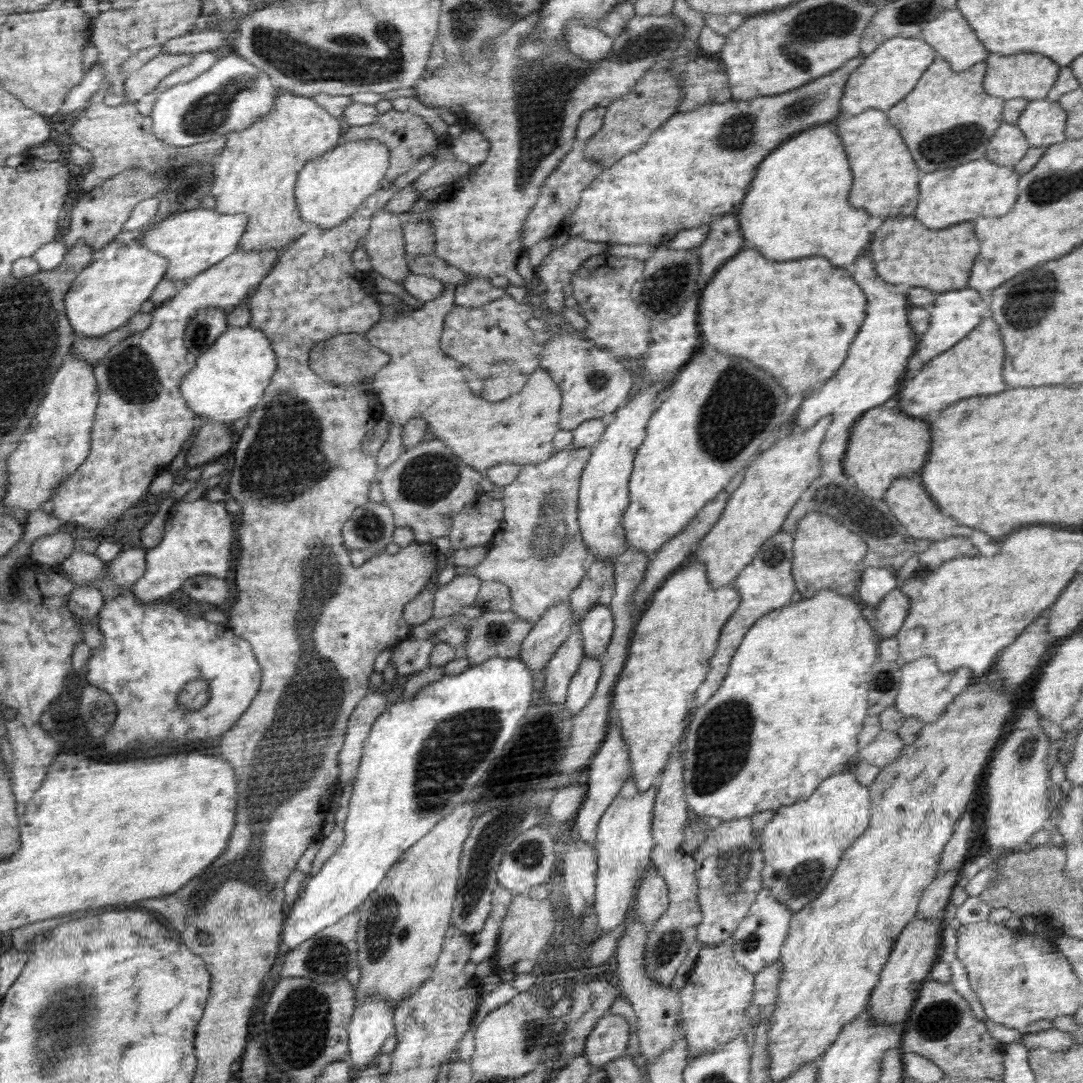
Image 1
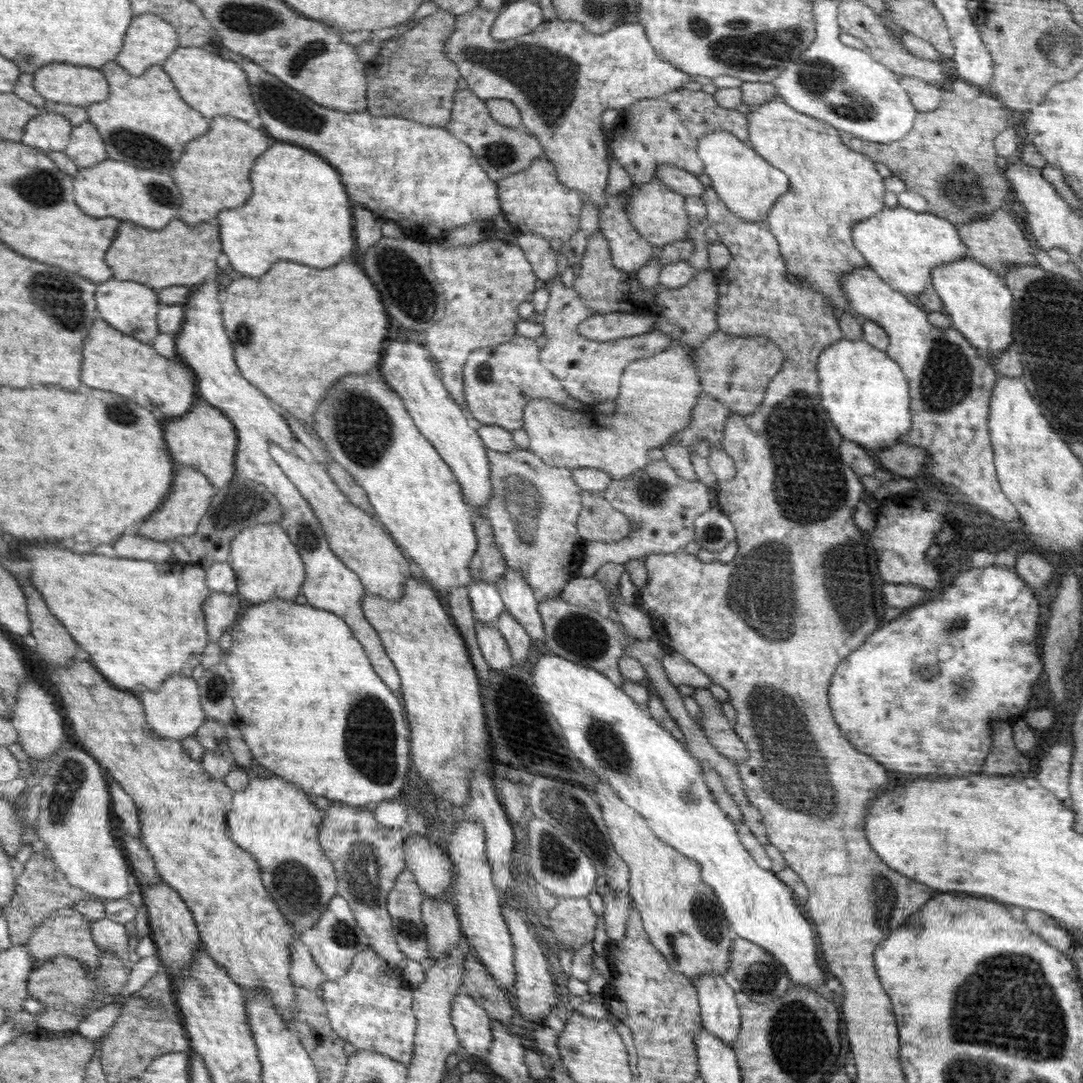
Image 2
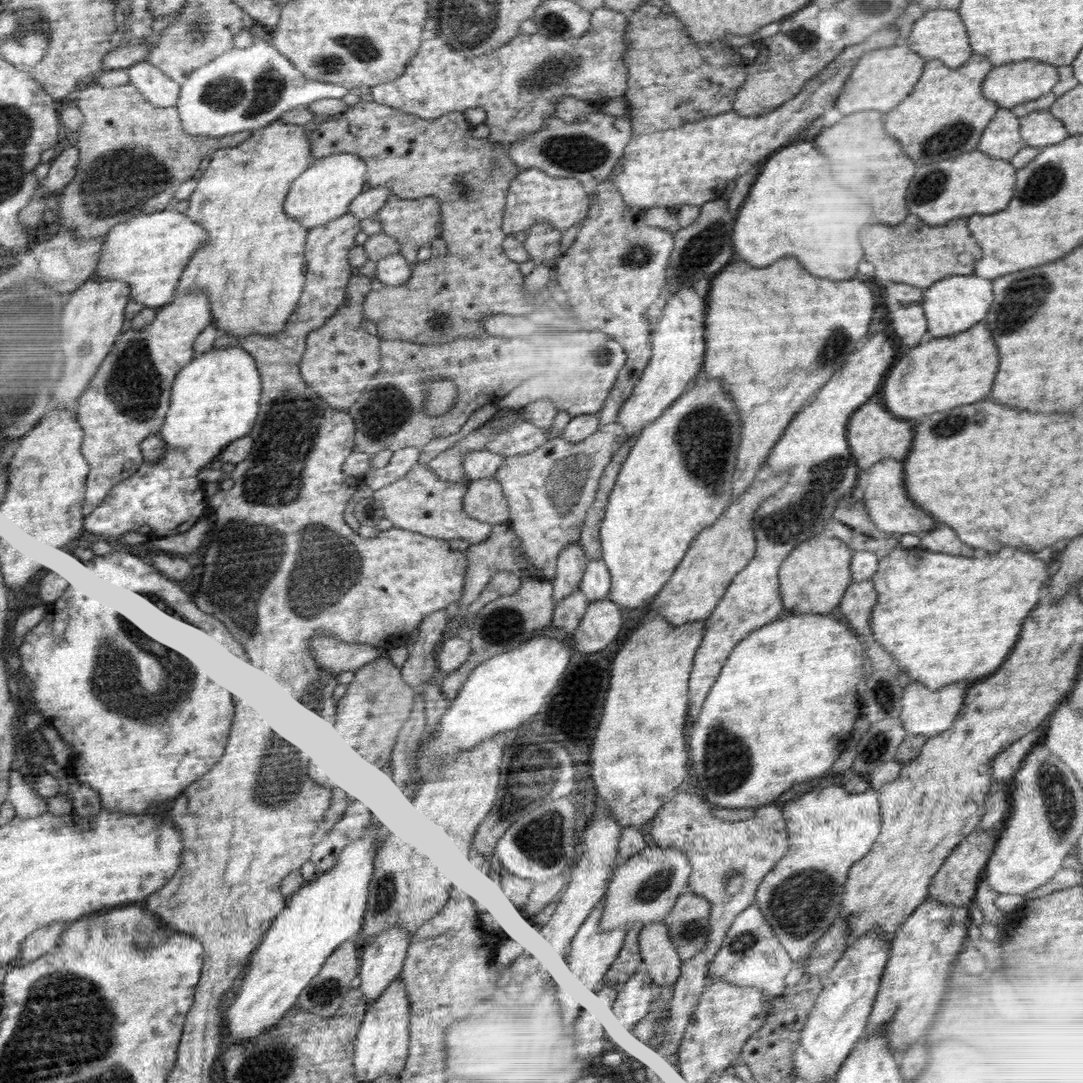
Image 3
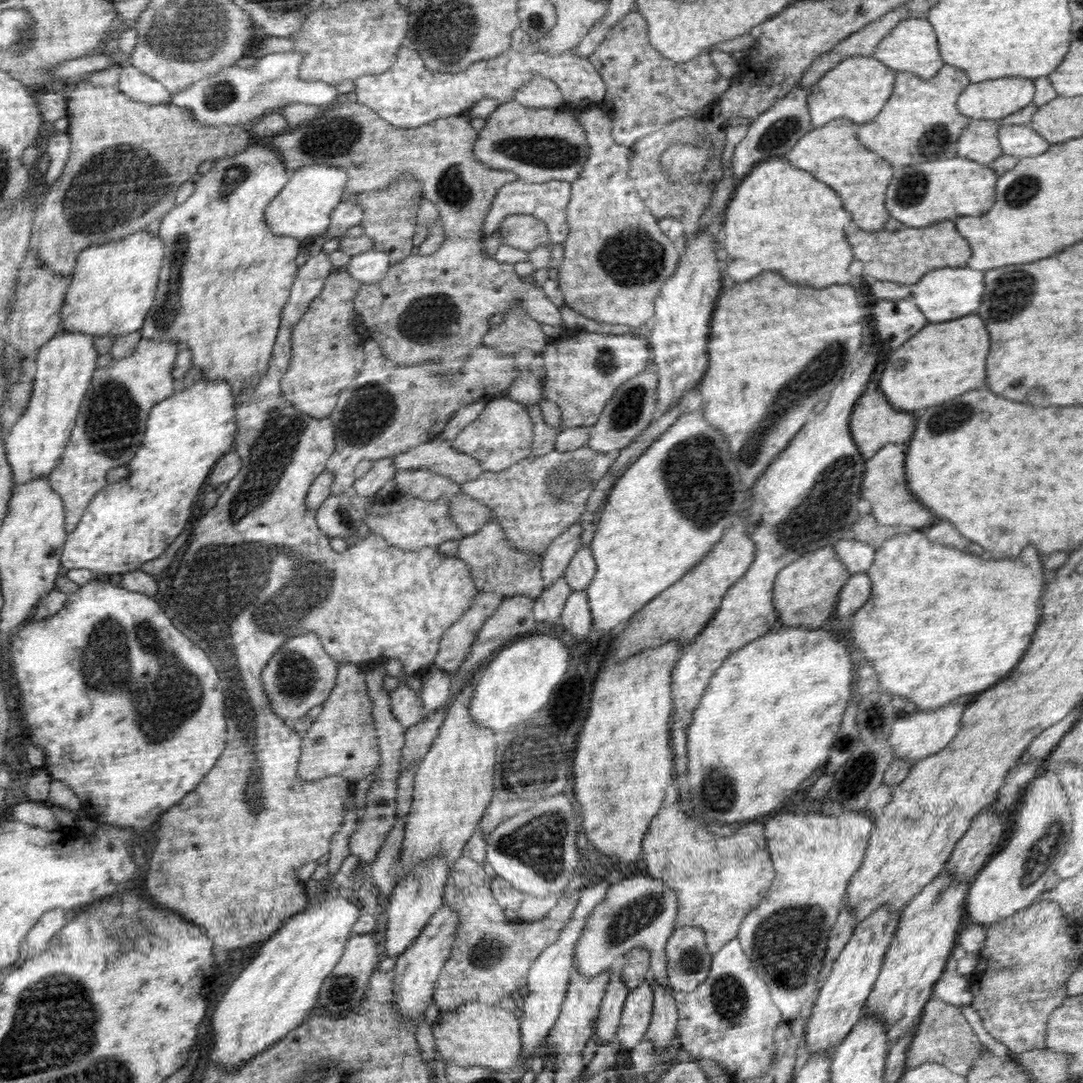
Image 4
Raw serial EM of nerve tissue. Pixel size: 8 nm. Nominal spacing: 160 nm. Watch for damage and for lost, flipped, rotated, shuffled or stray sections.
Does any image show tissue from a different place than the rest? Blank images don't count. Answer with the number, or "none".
none

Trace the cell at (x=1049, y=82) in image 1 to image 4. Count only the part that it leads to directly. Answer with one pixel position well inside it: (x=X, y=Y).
(x=991, y=101)

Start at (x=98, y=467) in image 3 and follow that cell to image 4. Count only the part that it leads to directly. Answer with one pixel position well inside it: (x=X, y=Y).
(x=108, y=432)

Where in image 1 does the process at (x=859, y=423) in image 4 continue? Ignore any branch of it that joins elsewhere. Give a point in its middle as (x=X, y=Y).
(x=884, y=445)

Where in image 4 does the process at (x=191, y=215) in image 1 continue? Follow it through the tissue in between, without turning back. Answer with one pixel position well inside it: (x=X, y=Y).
(x=114, y=289)

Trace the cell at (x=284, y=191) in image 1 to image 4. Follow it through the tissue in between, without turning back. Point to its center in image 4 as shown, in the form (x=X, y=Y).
(x=221, y=227)

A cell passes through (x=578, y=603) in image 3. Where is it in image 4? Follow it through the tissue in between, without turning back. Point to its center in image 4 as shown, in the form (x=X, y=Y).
(x=548, y=607)

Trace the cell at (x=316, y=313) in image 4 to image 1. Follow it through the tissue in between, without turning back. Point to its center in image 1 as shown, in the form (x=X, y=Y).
(x=350, y=361)

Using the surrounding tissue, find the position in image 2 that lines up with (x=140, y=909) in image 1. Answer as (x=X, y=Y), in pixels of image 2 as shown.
(x=942, y=899)

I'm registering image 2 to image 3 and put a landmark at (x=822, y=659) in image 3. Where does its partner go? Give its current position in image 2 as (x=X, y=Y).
(x=276, y=659)

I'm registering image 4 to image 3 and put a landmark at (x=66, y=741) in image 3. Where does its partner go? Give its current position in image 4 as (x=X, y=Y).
(x=65, y=735)

